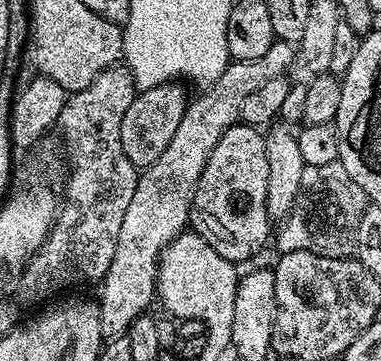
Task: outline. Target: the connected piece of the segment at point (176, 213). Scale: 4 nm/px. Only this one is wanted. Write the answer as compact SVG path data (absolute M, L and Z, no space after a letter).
M277 40L269 52L257 56L257 60L228 61L225 72L221 72L215 82L184 106L181 124L177 124L177 132L173 132L173 140L169 140L165 152L161 152L153 164L142 167L137 188L133 188L133 197L129 199L125 220L121 220L121 232L117 232L117 248L113 251L109 272L105 272L98 287L97 301L104 339L124 337L133 320L152 309L151 302L153 306L157 298L155 280L159 275L159 257L178 234L188 229L195 189L213 148L217 148L217 140L240 121L241 104L245 104L253 91L261 88L265 80L284 77L288 73L286 70L296 62L296 47L290 42Z

